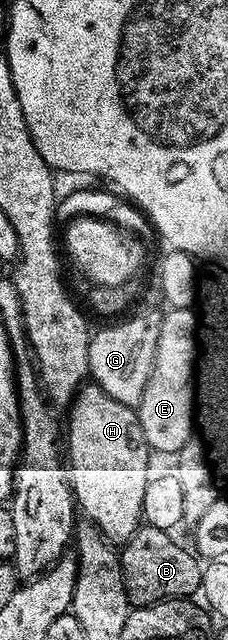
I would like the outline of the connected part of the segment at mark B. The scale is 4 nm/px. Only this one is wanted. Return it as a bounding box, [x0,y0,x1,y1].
[119,525,203,608]

